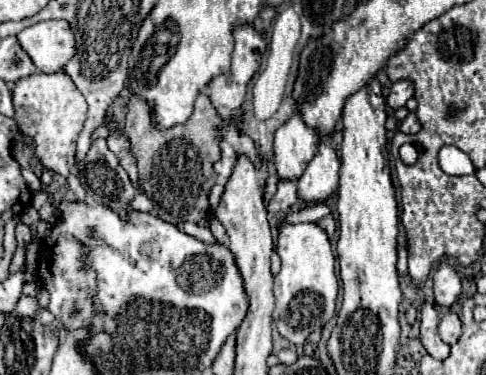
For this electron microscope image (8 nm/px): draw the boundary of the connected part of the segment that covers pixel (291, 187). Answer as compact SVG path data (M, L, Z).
M278 183L278 191L276 191L276 195L270 199L270 203L268 203L268 213L284 213L284 211L288 211L294 203L296 203L298 199L296 199L296 183Z

